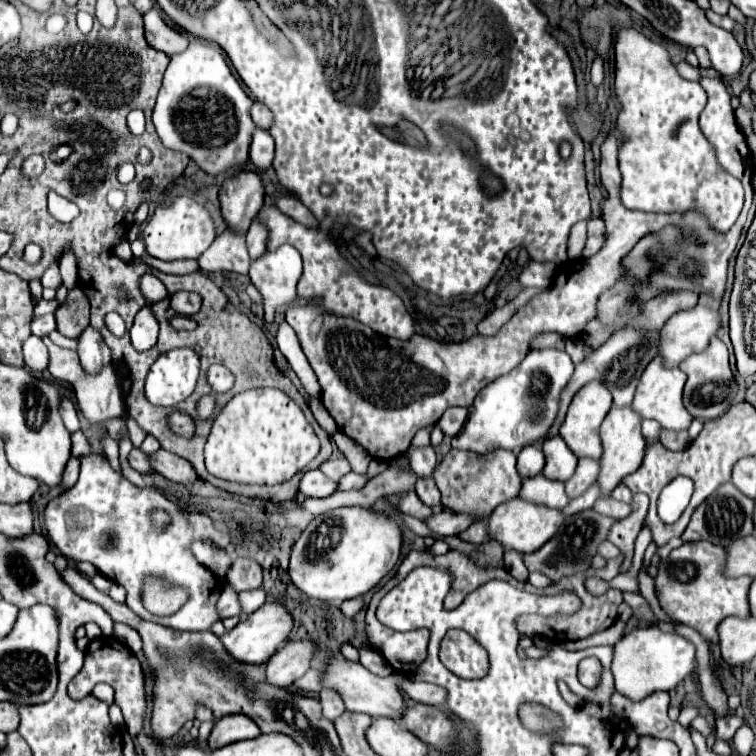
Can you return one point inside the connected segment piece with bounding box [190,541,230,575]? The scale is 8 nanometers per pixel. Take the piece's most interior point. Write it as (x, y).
(212, 558)

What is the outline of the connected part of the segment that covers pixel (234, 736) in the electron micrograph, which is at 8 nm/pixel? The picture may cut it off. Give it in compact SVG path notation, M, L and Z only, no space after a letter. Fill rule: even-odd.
M242 713L224 715L222 719L216 721L216 725L208 737L208 745L210 745L210 749L218 749L232 741L254 739L260 733L262 733L260 727L248 715L242 715Z

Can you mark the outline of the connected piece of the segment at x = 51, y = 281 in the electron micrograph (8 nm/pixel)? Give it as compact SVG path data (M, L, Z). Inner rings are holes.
M52 263L52 265L44 271L44 275L42 275L42 285L44 285L44 287L54 287L54 289L58 289L60 283L62 283L62 277L60 277L58 263Z

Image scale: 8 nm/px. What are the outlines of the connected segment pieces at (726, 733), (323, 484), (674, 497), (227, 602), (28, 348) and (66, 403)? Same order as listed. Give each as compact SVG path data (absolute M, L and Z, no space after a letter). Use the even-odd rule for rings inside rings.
M726 715L722 719L716 717L716 737L730 741L734 737L736 729L742 725L746 725L746 719L738 717L738 715Z
M320 469L306 471L300 481L300 493L306 497L330 497L336 491L336 483L330 481Z
M676 477L674 481L670 481L662 489L658 499L660 519L664 519L664 523L674 523L688 507L692 493L694 493L694 481L686 477Z
M226 587L218 599L218 615L224 621L228 617L234 617L234 613L240 613L236 591L232 587Z
M30 335L24 343L22 343L22 353L24 353L24 363L32 373L42 373L48 365L48 349L42 343L40 337Z
M64 399L64 401L62 401L62 411L60 411L60 413L62 413L64 427L66 427L70 433L74 433L74 431L80 429L80 421L78 421L76 409L74 409L74 405L72 405L70 399Z

